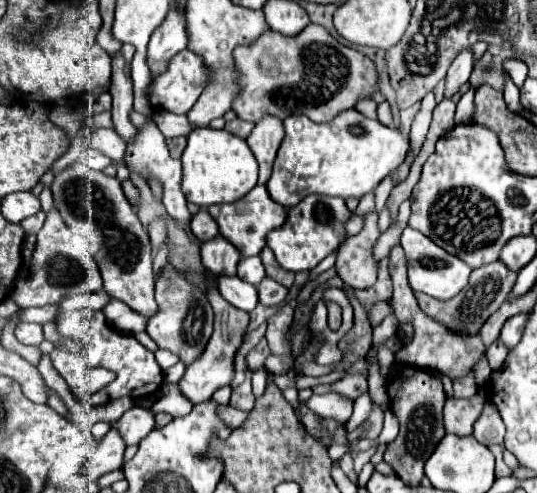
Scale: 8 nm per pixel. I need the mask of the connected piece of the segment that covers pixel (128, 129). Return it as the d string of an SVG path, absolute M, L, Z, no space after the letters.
M123 44L121 50L111 58L111 96L113 96L113 124L123 140L131 140L137 128L129 122L129 112L133 110L133 82L129 76L129 64L135 54L135 46Z

